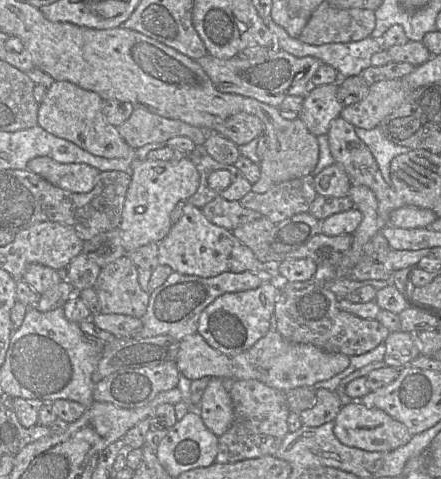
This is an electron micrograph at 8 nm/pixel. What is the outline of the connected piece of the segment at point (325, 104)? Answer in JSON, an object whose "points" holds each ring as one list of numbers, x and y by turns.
{"points":[[338,83,311,86,305,96,299,118,316,137,328,134,331,122,344,108,337,98,337,89]]}

